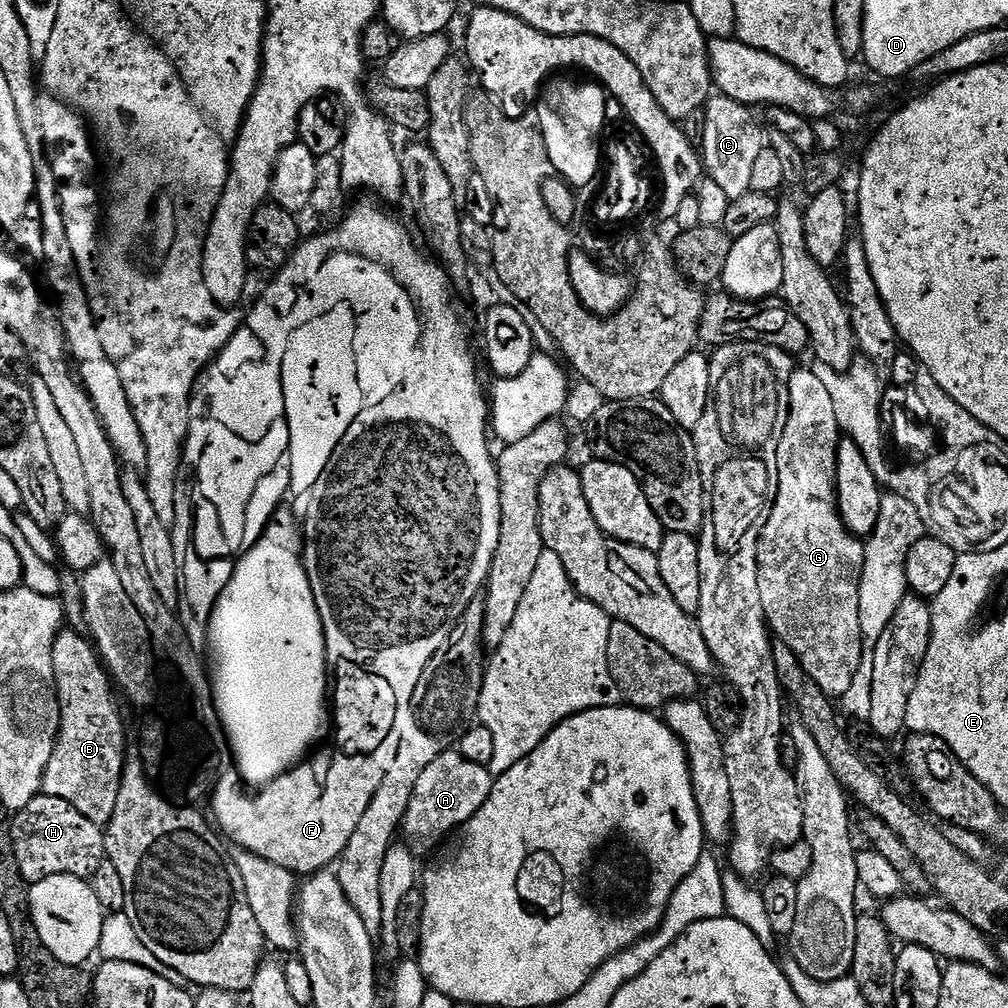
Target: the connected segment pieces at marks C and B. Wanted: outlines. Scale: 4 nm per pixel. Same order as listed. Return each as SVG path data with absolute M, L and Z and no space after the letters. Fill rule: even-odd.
M713 95L703 109L704 116L704 148L702 144L702 164L712 175L714 181L720 183L723 195L729 201L739 201L741 196L748 195L751 186L751 170L758 154L766 147L764 132L758 121L752 117L753 109L740 104L728 96Z
M57 631L52 641L52 678L60 704L60 728L44 771L42 792L70 802L78 814L106 826L114 814L126 759L124 728L116 714L108 690L110 678L99 655L79 631L67 631Z

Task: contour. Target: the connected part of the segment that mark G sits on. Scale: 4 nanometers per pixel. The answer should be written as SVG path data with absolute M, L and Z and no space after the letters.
M811 367L800 368L788 377L792 384L792 432L800 432L804 440L824 440L824 472L828 472L828 500L820 496L820 480L812 480L816 464L820 464L820 448L792 448L796 440L788 440L784 432L784 444L780 444L780 504L770 504L768 517L764 520L764 529L760 532L760 541L756 544L754 569L758 582L760 605L765 621L773 633L783 640L795 656L799 656L800 665L808 671L808 678L818 685L830 698L841 698L850 690L854 676L862 658L863 636L859 626L859 584L862 578L864 547L840 518L840 509L836 498L836 449L842 440L842 429L834 414L834 404L826 386L817 378Z

